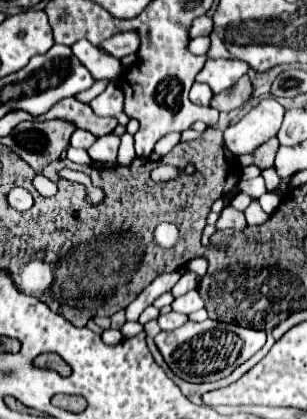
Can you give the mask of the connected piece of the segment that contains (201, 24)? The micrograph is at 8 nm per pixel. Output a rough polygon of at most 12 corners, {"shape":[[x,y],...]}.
{"shape":[[201,16],[191,26],[191,38],[209,36],[213,18]]}

